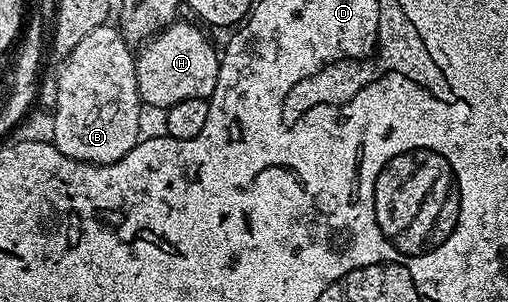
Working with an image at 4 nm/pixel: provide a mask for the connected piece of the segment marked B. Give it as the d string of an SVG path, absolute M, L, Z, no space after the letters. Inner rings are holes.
M112 25L96 27L96 31L80 39L58 73L58 94L54 97L52 143L61 154L90 165L120 161L143 136L144 109L138 96L136 57L121 32Z

